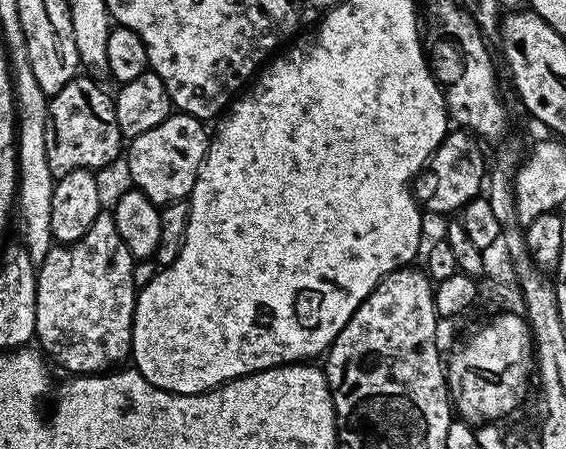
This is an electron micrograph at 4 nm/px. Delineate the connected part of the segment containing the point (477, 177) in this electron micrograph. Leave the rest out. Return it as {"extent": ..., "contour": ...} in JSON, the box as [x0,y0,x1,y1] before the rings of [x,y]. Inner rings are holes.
{"extent":[414,130,486,213],"contour":[[[452,130],[432,151],[432,159],[414,181],[414,195],[423,211],[459,213],[472,199],[481,195],[486,184],[486,166],[481,141],[467,130]]]}

